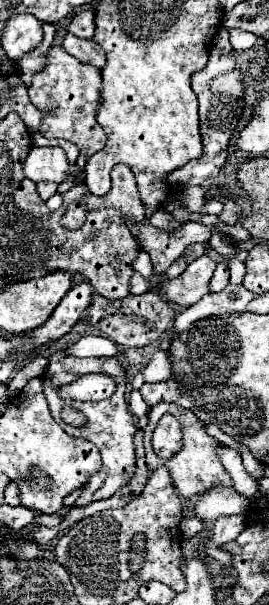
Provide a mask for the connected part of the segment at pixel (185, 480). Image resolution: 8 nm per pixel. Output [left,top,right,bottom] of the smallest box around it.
[145,403,233,501]

